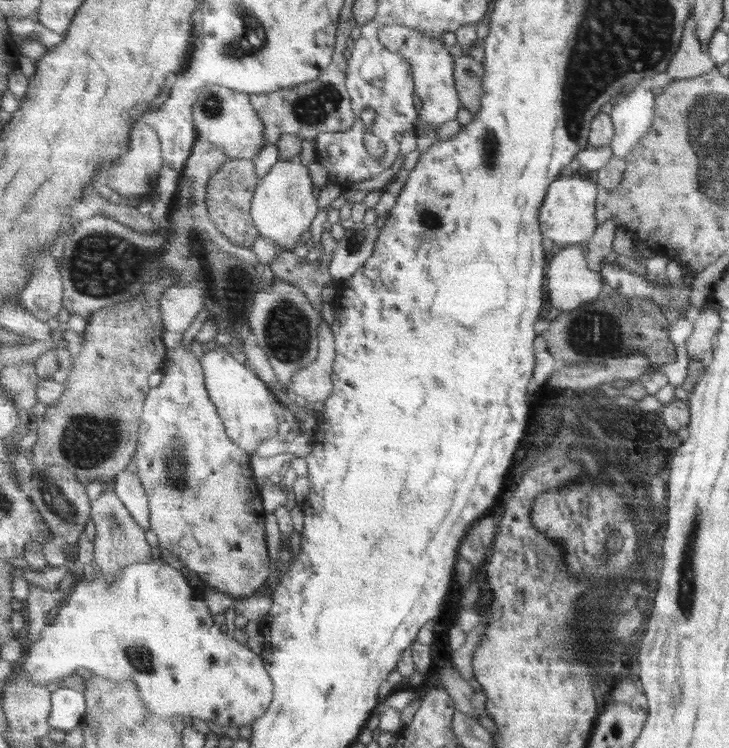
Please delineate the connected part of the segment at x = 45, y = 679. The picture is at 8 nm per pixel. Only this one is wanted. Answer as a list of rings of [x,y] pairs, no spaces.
[[[154,559],[151,563],[133,564],[131,567],[126,567],[120,575],[120,580],[112,586],[108,584],[105,576],[96,570],[96,580],[77,581],[73,585],[73,589],[63,602],[59,610],[59,615],[52,620],[43,632],[42,638],[31,645],[30,653],[20,662],[19,672],[27,674],[30,680],[33,680],[40,686],[48,686],[48,684],[61,683],[64,678],[68,678],[73,674],[77,674],[80,669],[91,670],[95,674],[116,682],[126,682],[127,680],[135,680],[140,689],[140,694],[146,700],[147,707],[151,709],[156,716],[170,719],[176,714],[180,716],[188,716],[191,718],[201,718],[206,722],[216,722],[222,727],[236,725],[238,728],[244,725],[254,726],[255,722],[262,718],[274,702],[276,694],[275,680],[272,678],[271,672],[267,669],[267,664],[264,662],[261,654],[256,654],[247,645],[237,642],[236,639],[230,638],[226,633],[222,632],[223,626],[218,626],[214,615],[210,612],[208,604],[200,598],[202,594],[198,594],[198,590],[190,584],[190,580],[182,574],[182,569],[174,568],[163,560]]]

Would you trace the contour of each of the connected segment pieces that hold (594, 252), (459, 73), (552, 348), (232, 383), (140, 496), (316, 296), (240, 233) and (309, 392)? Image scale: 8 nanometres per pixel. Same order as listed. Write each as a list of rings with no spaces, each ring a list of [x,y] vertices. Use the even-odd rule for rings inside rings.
[[[614,219],[605,220],[596,227],[588,242],[588,252],[584,257],[590,270],[600,274],[603,267],[602,260],[612,257],[617,227],[618,224]]]
[[[470,55],[462,56],[456,60],[455,77],[459,87],[459,95],[463,100],[463,107],[472,114],[480,113],[485,71],[484,65]]]
[[[603,280],[598,298],[591,302],[592,304],[590,302],[588,304],[582,303],[582,306],[578,307],[578,316],[582,320],[572,320],[570,312],[560,313],[560,316],[556,316],[556,320],[550,322],[547,331],[542,332],[540,338],[547,343],[547,350],[550,354],[562,356],[562,360],[572,362],[572,364],[598,364],[610,358],[622,358],[623,354],[631,352],[641,352],[655,366],[676,360],[676,349],[669,337],[671,323],[655,302],[648,300],[648,298],[629,299],[610,287],[605,280]]]
[[[209,346],[205,357],[201,360],[207,375],[207,387],[211,397],[218,405],[220,416],[227,425],[228,434],[232,440],[252,457],[260,449],[262,441],[274,438],[280,432],[279,413],[276,409],[277,399],[271,386],[258,378],[249,366],[238,362],[230,349]]]
[[[122,472],[117,477],[115,492],[125,502],[124,504],[139,524],[148,531],[152,530],[150,501],[140,476],[134,472]]]
[[[286,251],[273,262],[271,268],[276,276],[303,289],[321,312],[324,306],[322,290],[330,284],[332,275],[329,263],[311,262],[300,258],[294,251]]]
[[[230,160],[222,170],[213,176],[209,184],[209,211],[217,227],[237,246],[253,249],[261,237],[259,226],[255,223],[252,207],[261,182],[256,163],[251,160]]]
[[[326,321],[320,327],[321,353],[312,366],[303,368],[295,374],[293,384],[288,390],[301,395],[309,404],[325,402],[335,391],[335,364],[338,354],[337,338],[334,328]]]

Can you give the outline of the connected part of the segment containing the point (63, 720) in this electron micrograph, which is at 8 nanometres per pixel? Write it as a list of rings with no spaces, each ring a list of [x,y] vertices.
[[[62,686],[54,692],[54,709],[50,719],[53,730],[72,732],[83,725],[88,712],[86,696],[82,691]]]

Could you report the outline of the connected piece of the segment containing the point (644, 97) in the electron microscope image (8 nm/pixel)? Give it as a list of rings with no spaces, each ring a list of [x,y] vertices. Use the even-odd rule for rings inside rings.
[[[637,86],[628,94],[621,93],[617,97],[616,106],[613,106],[610,117],[613,122],[614,136],[609,147],[614,155],[625,158],[632,147],[639,144],[639,140],[648,132],[653,123],[655,97],[651,89]]]

